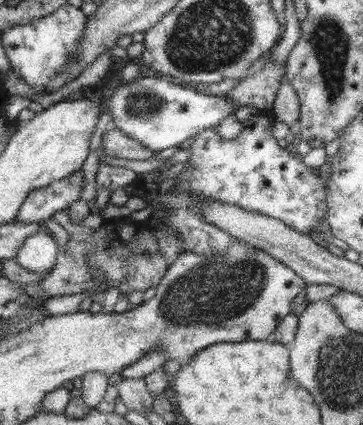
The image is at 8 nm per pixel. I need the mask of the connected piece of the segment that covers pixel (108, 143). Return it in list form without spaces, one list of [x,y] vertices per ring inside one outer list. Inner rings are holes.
[[[109,126],[102,136],[102,145],[110,157],[127,158],[129,160],[149,160],[155,158],[157,152],[141,144],[139,140],[127,136],[125,132],[116,127]]]

